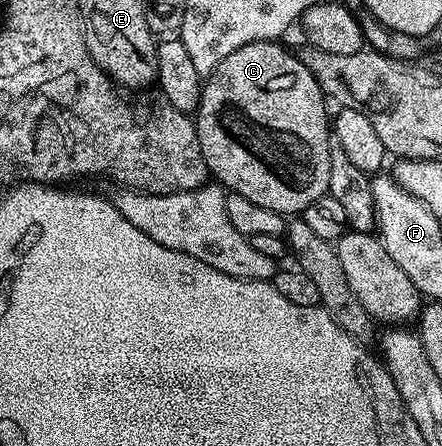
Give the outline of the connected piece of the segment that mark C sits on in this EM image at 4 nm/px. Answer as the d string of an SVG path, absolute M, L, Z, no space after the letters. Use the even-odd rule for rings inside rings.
M254 41L245 47L237 47L237 51L233 51L233 55L225 55L225 59L221 59L221 63L217 63L215 70L213 70L213 72L203 81L203 94L199 97L199 108L196 109L193 114L195 130L197 131L197 139L201 143L201 155L207 164L208 174L210 174L210 176L214 178L218 184L222 185L224 190L236 193L237 195L245 195L245 199L249 199L253 203L258 203L260 207L269 207L269 211L277 211L284 215L302 214L303 209L305 207L309 207L309 203L313 203L317 199L328 196L327 188L329 187L329 163L331 162L331 147L333 144L333 125L329 120L329 113L327 117L327 105L329 106L328 98L325 96L323 88L321 88L317 83L315 76L313 76L309 71L309 67L305 67L305 63L301 60L301 58L294 52L290 53L290 51L283 46L283 43L280 43L279 41Z

